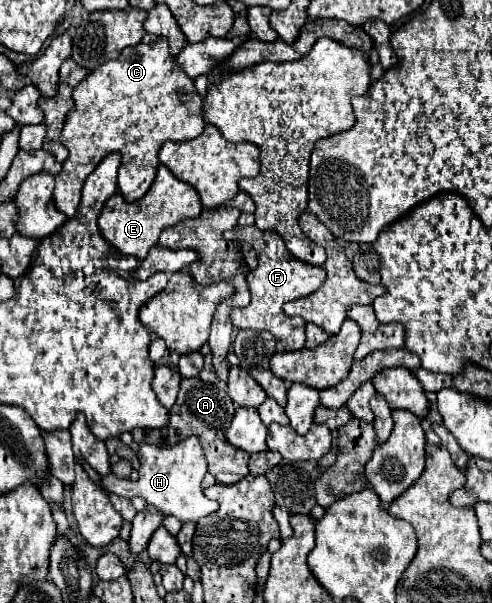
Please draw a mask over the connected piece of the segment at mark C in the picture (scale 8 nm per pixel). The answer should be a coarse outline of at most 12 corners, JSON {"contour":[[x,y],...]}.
{"contour":[[167,38],[125,48],[73,88],[55,206],[121,152],[139,200],[167,140],[193,140],[203,98]]}

